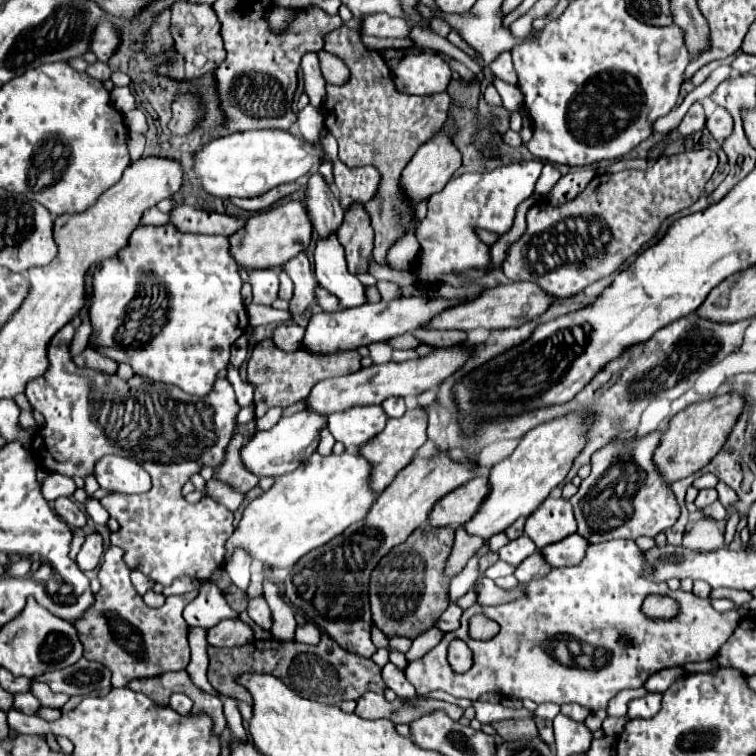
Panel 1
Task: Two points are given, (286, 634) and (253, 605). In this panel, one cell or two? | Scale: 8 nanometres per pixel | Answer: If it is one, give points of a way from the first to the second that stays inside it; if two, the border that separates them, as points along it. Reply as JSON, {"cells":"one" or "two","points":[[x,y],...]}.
{"cells":"two","points":[[263,597],[264,600],[266,600],[266,602],[269,604],[270,610],[272,611],[273,624],[272,629],[270,631]]}

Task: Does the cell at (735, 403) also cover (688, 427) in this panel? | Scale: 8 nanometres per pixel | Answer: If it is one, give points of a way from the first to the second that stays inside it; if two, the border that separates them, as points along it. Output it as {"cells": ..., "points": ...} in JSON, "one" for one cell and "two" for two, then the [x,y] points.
{"cells":"one","points":[[689,427]]}

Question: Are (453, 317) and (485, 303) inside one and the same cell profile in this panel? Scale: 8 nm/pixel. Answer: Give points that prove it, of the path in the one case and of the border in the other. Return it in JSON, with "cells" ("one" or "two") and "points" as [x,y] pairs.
{"cells":"one","points":[[469,312]]}

